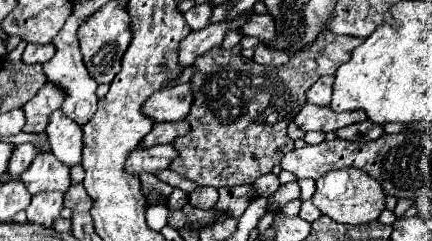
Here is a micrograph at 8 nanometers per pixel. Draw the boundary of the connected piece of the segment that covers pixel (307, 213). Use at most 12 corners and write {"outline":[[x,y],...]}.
{"outline":[[306,200],[300,210],[300,218],[314,222],[322,212]]}

